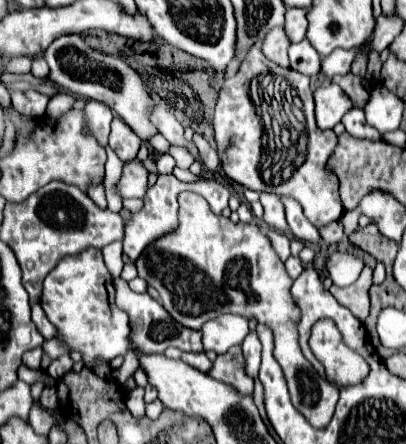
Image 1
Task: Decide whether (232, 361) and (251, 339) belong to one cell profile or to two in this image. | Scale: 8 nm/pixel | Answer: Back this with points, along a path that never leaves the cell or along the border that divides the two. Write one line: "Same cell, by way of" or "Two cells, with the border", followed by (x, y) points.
Two cells, with the border (241, 346), (241, 355), (244, 355), (245, 375), (248, 375), (249, 379), (254, 380)

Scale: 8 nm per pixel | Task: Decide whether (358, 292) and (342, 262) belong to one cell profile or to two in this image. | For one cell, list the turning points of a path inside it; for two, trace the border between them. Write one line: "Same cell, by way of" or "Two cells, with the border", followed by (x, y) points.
Two cells, with the border (334, 285), (339, 287), (346, 287), (350, 284), (354, 284), (354, 282), (360, 277), (360, 274), (362, 273), (362, 270), (365, 266)

